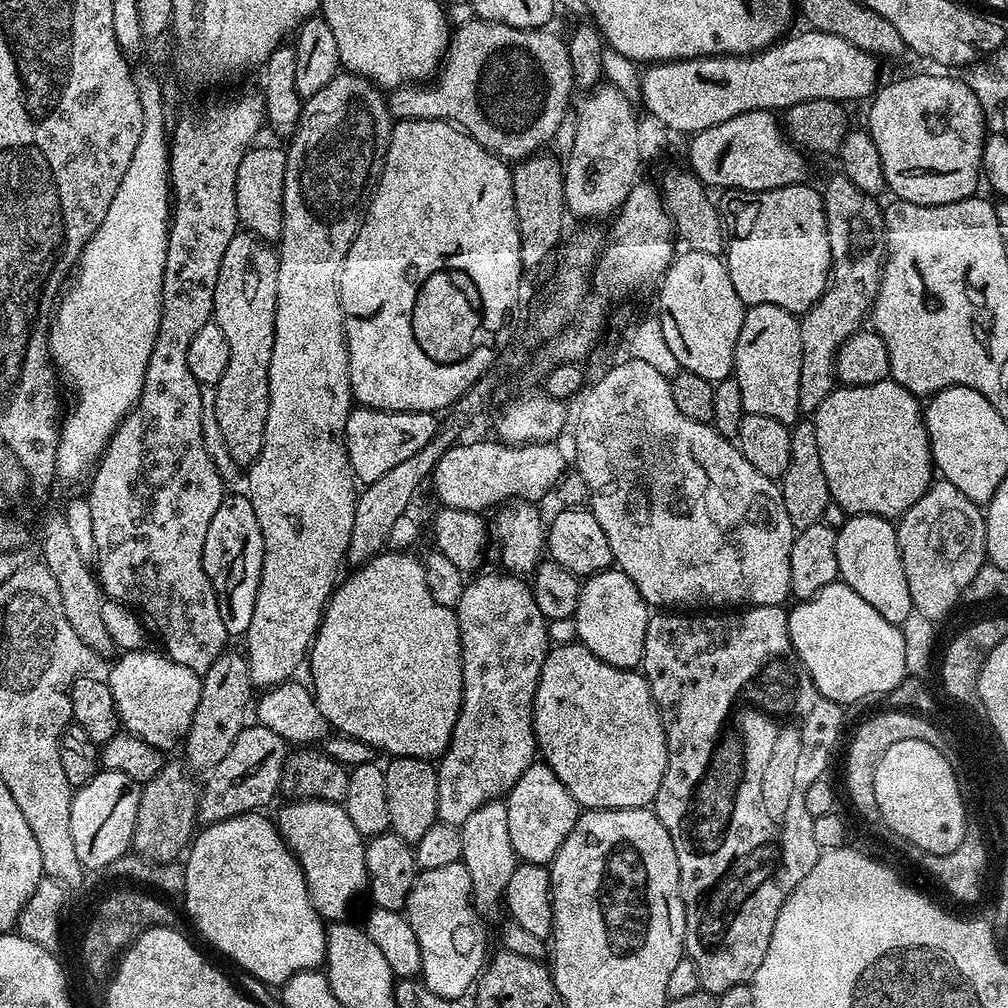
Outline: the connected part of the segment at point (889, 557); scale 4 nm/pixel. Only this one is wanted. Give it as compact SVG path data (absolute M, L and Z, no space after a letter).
M849 515L836 533L836 553L842 583L850 586L858 598L870 602L886 622L902 626L913 607L910 586L906 586L906 570L902 570L896 530L897 525L887 516Z

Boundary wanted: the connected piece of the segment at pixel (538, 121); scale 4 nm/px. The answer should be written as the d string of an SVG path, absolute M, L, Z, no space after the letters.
M471 19L466 21L457 32L455 29L451 33L448 51L445 52L443 61L431 82L413 82L404 85L402 88L393 88L387 93L388 112L391 114L393 121L396 122L401 120L444 120L447 124L455 124L467 136L474 138L474 142L481 144L487 152L492 152L505 162L515 162L524 160L527 156L535 156L537 152L549 147L547 144L555 138L556 131L563 126L564 115L568 112L568 103L572 100L574 81L572 79L572 71L570 70L568 45L561 37L559 40L554 33L548 32L552 30L545 30L544 28L515 28L514 26L506 26L505 24L490 22L489 20Z

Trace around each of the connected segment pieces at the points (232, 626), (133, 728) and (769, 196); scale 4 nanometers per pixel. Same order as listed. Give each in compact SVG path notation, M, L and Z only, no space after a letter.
M225 495L214 510L210 530L206 530L204 543L204 569L216 591L218 614L222 614L222 626L226 626L229 637L243 637L254 615L254 598L258 594L258 582L264 561L264 539L254 514L254 506L247 495Z
M125 651L121 660L106 673L106 679L123 731L142 738L142 742L150 746L169 750L183 741L194 718L201 677L171 660L167 654L148 651Z
M811 183L791 184L765 192L736 192L728 204L732 215L730 235L726 240L726 263L730 282L738 290L738 298L745 306L769 304L782 306L782 310L793 314L810 311L828 288L828 277L832 274L830 238L826 230L824 197L821 189L811 188Z

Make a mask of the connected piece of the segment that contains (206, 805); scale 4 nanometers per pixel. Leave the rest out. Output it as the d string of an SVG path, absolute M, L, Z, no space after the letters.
M258 722L249 723L238 738L234 738L234 746L230 746L225 758L207 773L198 798L199 823L207 826L222 822L226 817L240 816L249 810L264 810L280 792L280 779L289 755L287 740Z

